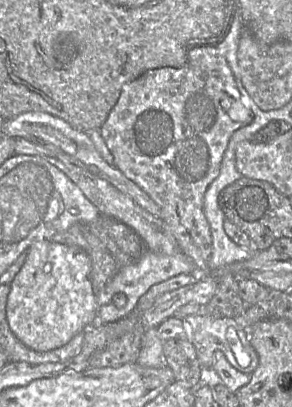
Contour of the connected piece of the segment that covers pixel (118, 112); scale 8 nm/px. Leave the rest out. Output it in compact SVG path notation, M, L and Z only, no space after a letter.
M196 46L189 49L187 63L183 67L152 69L126 83L100 129L114 157L115 167L160 207L160 218L176 239L179 251L193 261L198 276L210 276L208 260L212 252L210 226L203 210L204 194L219 175L231 135L244 126L231 120L227 114L230 107L238 103L241 103L240 93L226 58L215 46Z

